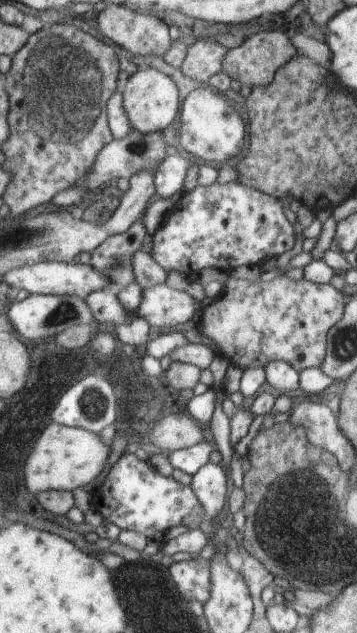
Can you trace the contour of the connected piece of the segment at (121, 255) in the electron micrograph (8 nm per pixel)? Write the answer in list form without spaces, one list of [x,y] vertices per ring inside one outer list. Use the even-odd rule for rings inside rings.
[[[138,219],[126,231],[107,237],[91,252],[90,265],[111,281],[111,290],[115,293],[136,281],[132,256],[142,247],[144,237],[146,228],[144,222]]]

